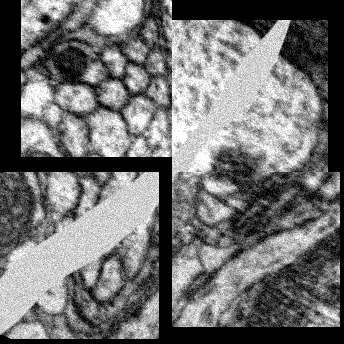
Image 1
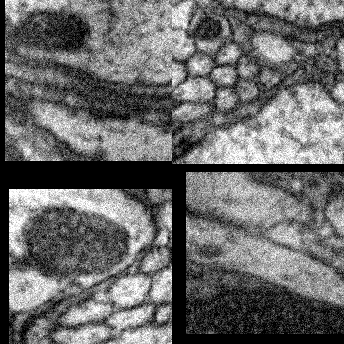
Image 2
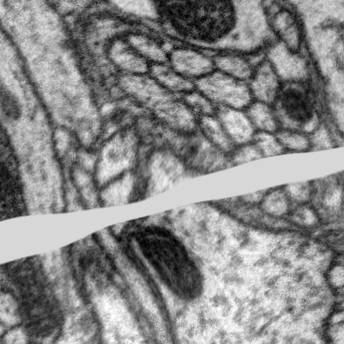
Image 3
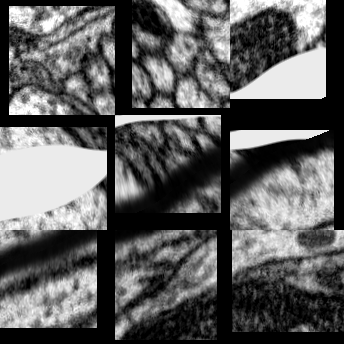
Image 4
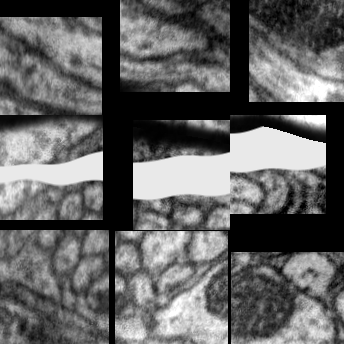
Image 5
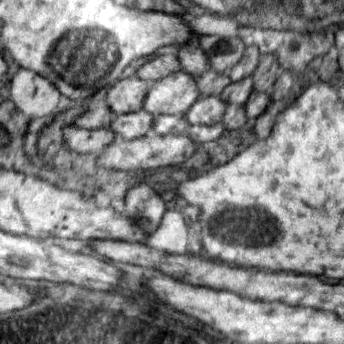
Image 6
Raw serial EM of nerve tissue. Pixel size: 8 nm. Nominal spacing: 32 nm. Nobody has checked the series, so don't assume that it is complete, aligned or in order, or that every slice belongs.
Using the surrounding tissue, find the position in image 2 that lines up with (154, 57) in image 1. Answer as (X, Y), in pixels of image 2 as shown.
(247, 89)

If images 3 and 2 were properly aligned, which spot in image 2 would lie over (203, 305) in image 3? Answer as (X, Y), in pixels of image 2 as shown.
(106, 35)

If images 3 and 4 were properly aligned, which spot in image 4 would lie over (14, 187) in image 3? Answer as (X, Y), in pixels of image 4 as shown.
(240, 283)

